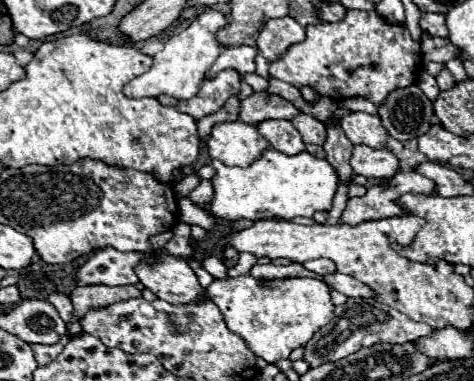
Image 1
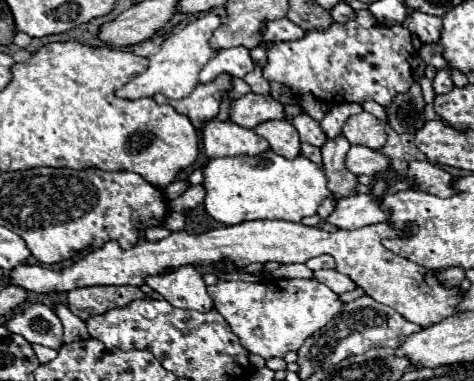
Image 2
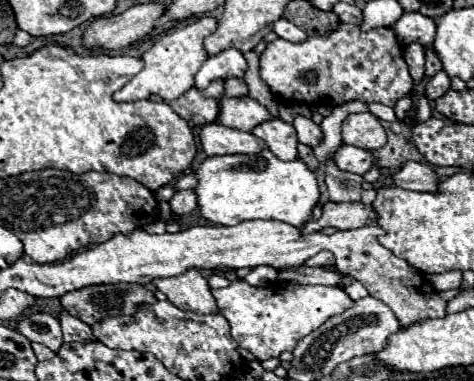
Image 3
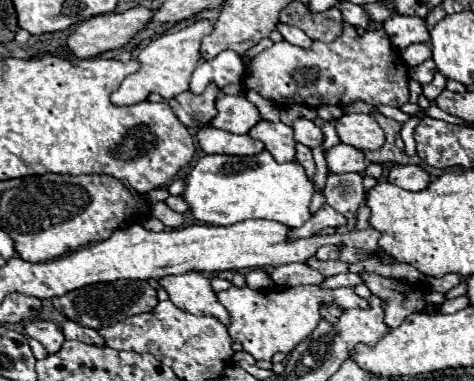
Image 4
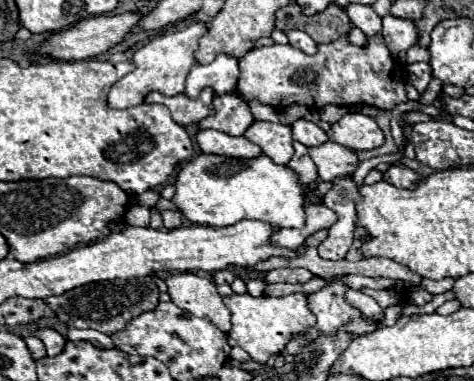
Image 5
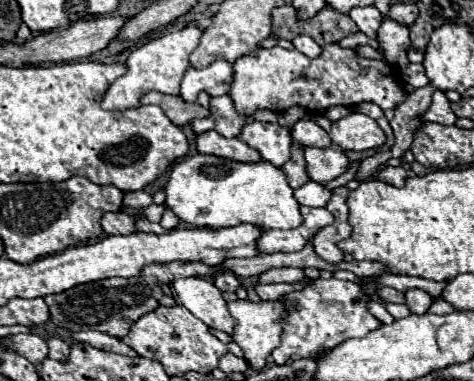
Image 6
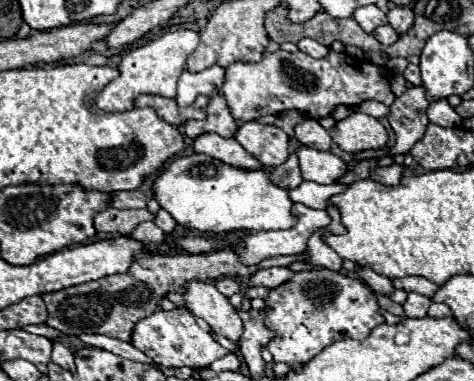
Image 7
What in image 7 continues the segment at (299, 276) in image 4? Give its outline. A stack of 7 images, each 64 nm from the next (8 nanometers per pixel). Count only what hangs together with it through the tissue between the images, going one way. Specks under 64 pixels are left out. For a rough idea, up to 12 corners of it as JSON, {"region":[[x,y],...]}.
{"region":[[266,268],[250,276],[248,286],[274,288],[290,280],[288,268]]}

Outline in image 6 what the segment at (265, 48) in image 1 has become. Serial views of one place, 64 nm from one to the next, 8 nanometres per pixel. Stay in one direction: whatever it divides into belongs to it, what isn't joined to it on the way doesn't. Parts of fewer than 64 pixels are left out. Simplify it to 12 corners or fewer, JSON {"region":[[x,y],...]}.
{"region":[[296,36],[294,48],[310,58],[320,56],[320,48],[310,36]]}

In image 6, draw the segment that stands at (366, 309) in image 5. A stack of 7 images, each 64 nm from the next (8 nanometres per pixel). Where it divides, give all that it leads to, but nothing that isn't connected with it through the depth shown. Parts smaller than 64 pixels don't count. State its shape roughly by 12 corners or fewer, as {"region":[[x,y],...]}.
{"region":[[370,300],[368,310],[382,322],[392,324],[394,318],[384,306]]}

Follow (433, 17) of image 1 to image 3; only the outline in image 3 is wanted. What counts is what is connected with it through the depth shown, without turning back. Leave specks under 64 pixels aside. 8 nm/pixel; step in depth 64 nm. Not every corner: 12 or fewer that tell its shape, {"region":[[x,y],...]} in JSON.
{"region":[[404,12],[390,26],[400,46],[430,46],[436,22],[420,12]]}

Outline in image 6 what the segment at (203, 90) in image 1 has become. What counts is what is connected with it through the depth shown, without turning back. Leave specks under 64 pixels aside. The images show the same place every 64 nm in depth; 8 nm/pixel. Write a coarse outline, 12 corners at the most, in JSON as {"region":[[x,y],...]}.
{"region":[[148,92],[140,104],[156,104],[172,124],[208,116],[208,94],[184,104],[180,96]]}

